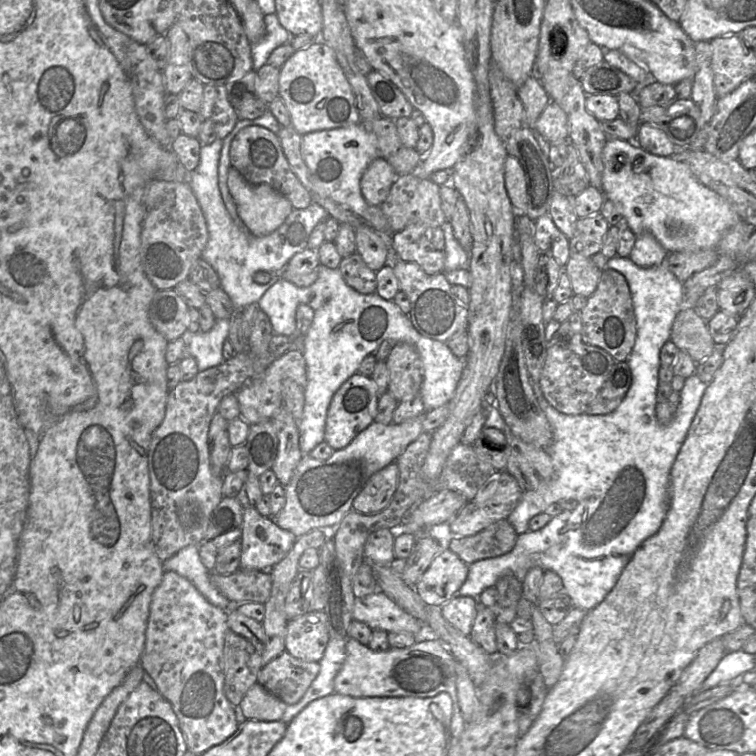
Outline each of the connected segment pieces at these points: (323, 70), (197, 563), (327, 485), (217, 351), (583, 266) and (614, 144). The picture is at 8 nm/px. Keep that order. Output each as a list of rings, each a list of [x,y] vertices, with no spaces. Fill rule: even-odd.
[[[320,38],[295,50],[280,68],[279,96],[290,114],[291,125],[301,135],[359,123],[352,87],[332,47]]]
[[[189,545],[162,562],[163,570],[174,571],[187,578],[211,604],[229,611],[235,605],[212,583],[211,572],[201,562],[199,546]]]
[[[425,413],[399,424],[384,425],[374,421],[360,432],[348,446],[341,450],[335,450],[327,460],[318,460],[310,455],[303,455],[290,481],[285,486],[285,505],[276,517],[272,517],[276,524],[283,530],[291,532],[297,538],[314,529],[332,531],[343,517],[352,510],[355,497],[365,486],[368,479],[377,471],[395,462],[407,446],[423,432],[424,416]]]
[[[216,319],[208,332],[198,331],[187,336],[187,355],[196,360],[199,372],[224,363],[222,351],[224,342],[228,338],[229,329],[230,320]]]
[[[571,254],[563,267],[563,272],[570,278],[573,294],[587,299],[596,290],[602,271],[590,257],[580,254]]]
[[[608,138],[602,161],[601,191],[621,208],[624,225],[636,236],[651,233],[668,253],[717,249],[725,232],[742,221],[723,197],[693,175],[687,164],[651,154],[635,140]]]

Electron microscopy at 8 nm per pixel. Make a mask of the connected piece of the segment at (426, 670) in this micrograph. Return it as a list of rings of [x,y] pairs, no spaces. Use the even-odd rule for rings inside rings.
[[[427,636],[410,647],[373,651],[354,638],[347,638],[346,659],[334,679],[334,692],[353,698],[416,697],[429,698],[447,693],[452,700],[450,724],[452,738],[458,738],[466,722],[461,714],[457,689],[457,663],[448,648],[436,637]]]

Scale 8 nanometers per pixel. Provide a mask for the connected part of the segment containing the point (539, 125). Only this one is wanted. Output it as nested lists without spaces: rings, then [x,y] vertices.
[[[550,100],[537,119],[535,130],[550,144],[568,141],[569,126],[565,111]]]

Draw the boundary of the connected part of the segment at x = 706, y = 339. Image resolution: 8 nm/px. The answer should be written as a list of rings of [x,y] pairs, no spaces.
[[[682,308],[679,311],[674,320],[669,340],[679,350],[687,352],[696,364],[708,358],[717,347],[709,332],[707,321],[696,313],[695,308]]]

